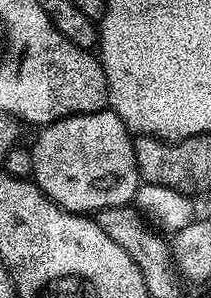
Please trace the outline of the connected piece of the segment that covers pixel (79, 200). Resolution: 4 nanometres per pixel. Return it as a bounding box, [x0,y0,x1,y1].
[30,108,141,216]

